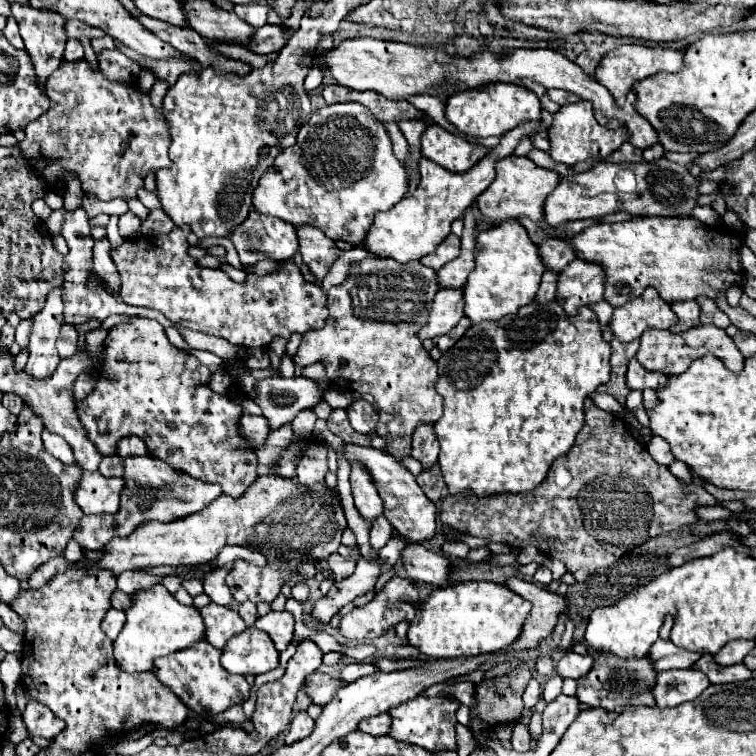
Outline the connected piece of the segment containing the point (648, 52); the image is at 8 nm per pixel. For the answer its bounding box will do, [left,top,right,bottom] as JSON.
[596,44,684,104]

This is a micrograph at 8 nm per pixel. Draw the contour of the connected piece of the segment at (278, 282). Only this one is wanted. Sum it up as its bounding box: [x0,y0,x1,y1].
[110,226,328,348]

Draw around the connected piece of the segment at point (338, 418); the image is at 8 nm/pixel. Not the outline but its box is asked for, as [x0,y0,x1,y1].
[328,410,370,446]

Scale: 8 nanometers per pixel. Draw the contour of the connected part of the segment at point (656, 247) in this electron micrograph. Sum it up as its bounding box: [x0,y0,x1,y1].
[572,218,744,306]

